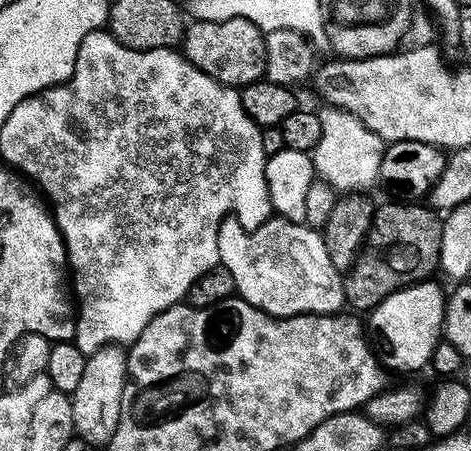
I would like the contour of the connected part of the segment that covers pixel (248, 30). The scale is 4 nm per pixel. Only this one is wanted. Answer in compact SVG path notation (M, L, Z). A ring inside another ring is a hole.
M247 18L193 20L185 29L185 59L220 84L242 89L265 74L265 33Z

